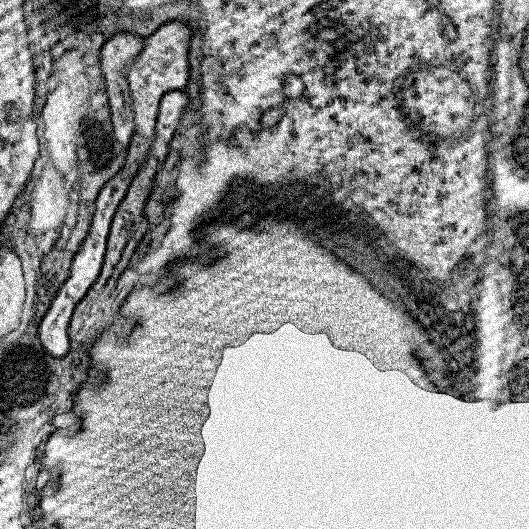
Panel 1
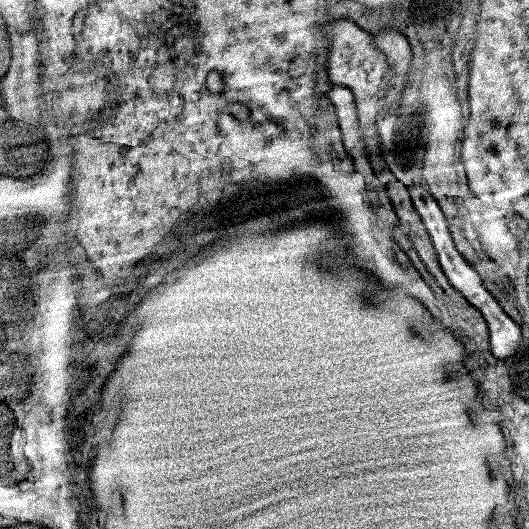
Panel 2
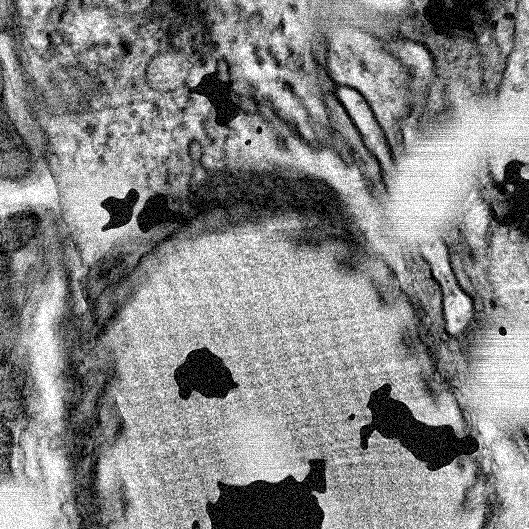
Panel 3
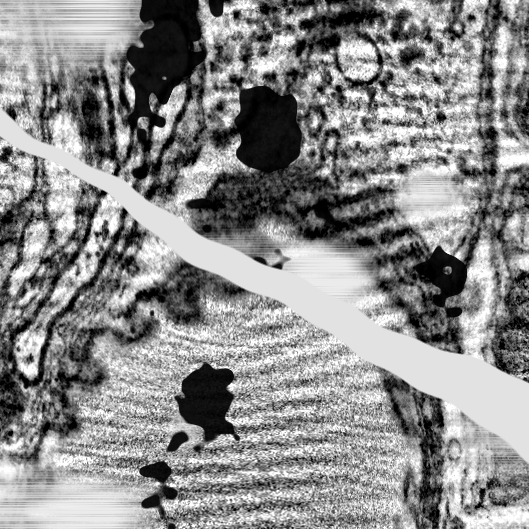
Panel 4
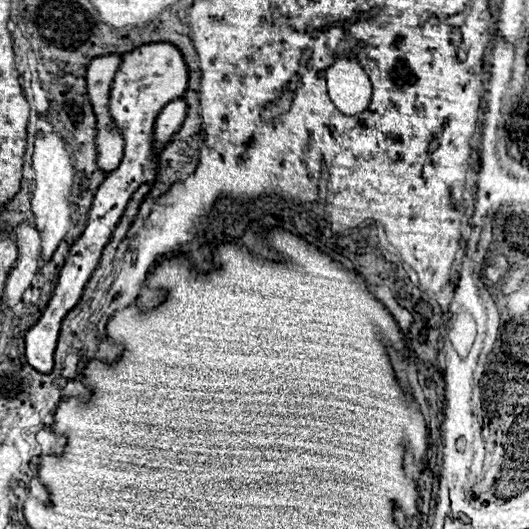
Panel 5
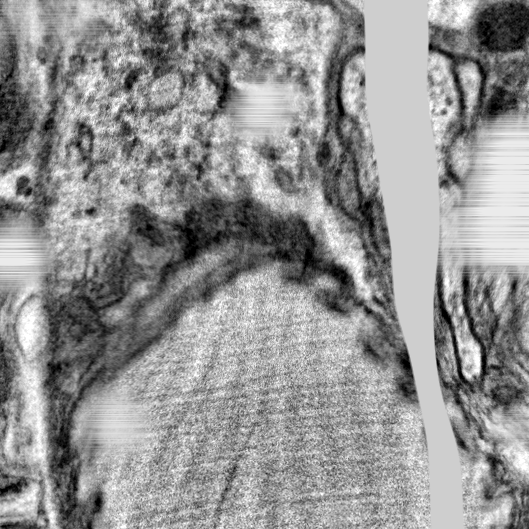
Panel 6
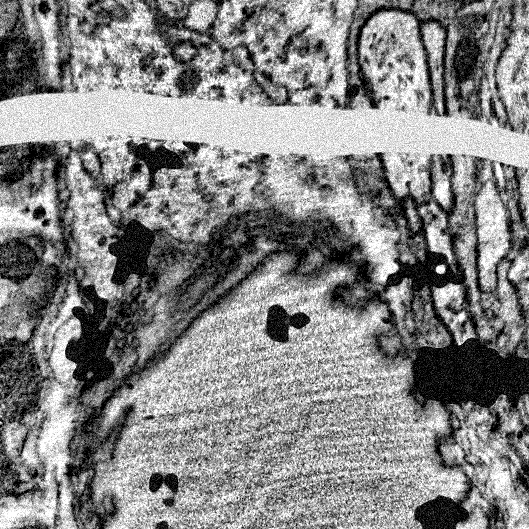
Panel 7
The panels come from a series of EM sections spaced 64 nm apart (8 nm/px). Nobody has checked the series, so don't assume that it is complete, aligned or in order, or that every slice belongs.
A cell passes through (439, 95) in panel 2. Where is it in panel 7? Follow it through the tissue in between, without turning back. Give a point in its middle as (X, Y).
(494, 239)

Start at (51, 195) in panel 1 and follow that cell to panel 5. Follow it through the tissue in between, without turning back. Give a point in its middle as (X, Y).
(27, 238)

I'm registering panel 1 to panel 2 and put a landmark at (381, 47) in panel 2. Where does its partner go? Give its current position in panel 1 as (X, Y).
(130, 53)

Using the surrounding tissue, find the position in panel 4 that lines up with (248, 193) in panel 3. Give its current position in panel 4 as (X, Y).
(285, 191)

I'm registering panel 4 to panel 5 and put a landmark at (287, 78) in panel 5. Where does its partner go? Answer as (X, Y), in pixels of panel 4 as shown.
(294, 53)

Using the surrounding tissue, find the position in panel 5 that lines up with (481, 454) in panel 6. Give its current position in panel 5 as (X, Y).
(50, 450)

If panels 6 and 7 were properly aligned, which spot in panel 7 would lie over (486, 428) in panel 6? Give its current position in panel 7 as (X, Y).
(470, 446)

